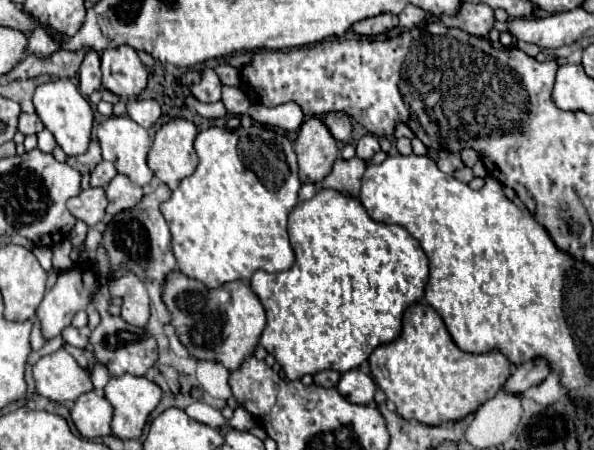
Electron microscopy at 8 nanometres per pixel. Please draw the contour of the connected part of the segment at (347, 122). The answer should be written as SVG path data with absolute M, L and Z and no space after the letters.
M342 111L328 113L324 117L324 123L332 131L336 141L348 141L352 137L352 119L346 113L342 113Z

